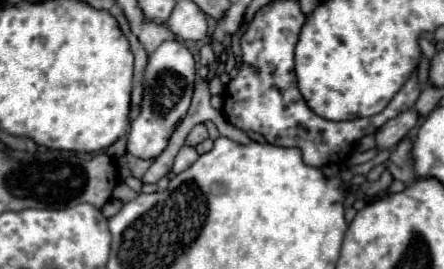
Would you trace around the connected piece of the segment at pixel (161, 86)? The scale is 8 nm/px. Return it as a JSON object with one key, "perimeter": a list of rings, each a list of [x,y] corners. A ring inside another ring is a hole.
{"perimeter":[[[165,41],[151,57],[145,69],[145,93],[141,103],[141,115],[131,123],[131,131],[127,135],[127,153],[139,159],[155,159],[167,147],[167,141],[179,121],[185,117],[191,97],[193,97],[193,81],[195,81],[195,61],[187,47]]]}

